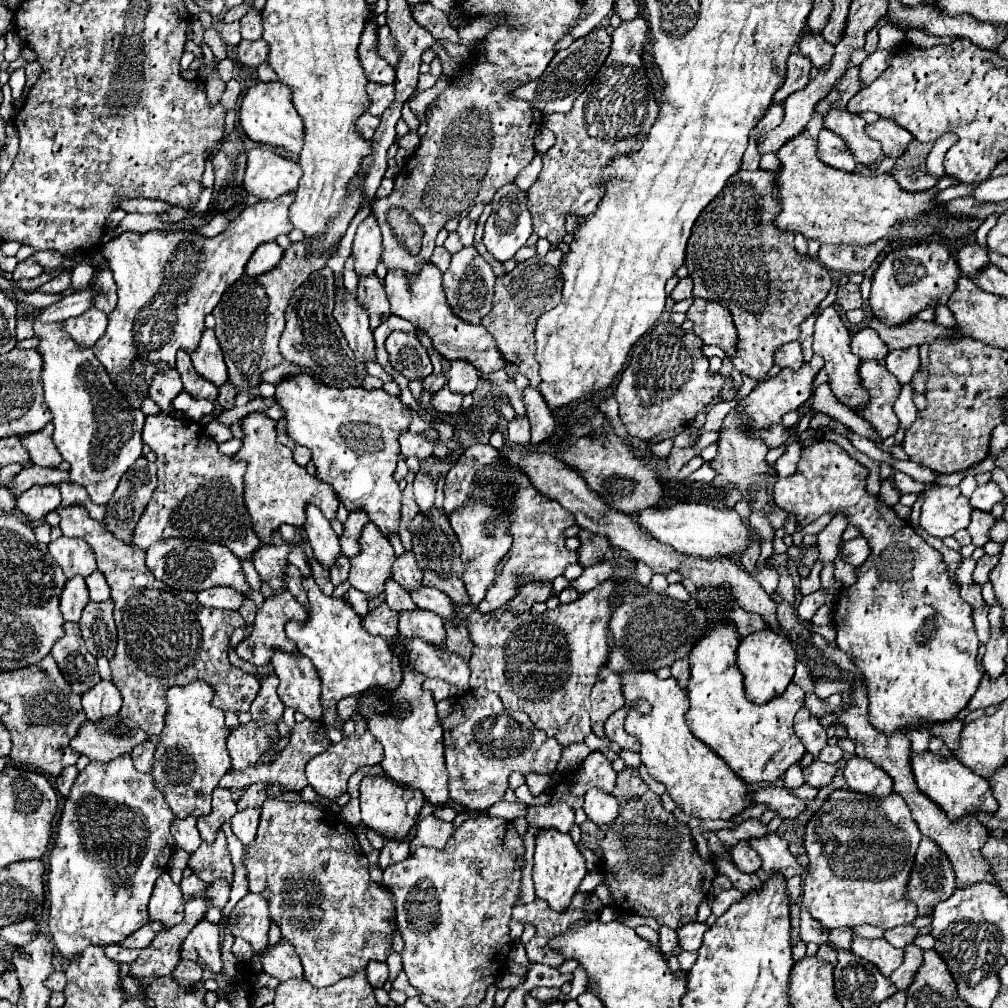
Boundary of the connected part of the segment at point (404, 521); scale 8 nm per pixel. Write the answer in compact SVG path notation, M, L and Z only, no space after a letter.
M409 470L407 476L405 476L406 487L402 491L402 507L399 526L399 538L405 548L405 550L411 550L411 536L409 536L409 524L419 512L419 507L415 502L413 494L413 482L415 480L415 474Z

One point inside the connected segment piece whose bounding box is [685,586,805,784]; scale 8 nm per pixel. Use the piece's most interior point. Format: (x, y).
(746, 735)

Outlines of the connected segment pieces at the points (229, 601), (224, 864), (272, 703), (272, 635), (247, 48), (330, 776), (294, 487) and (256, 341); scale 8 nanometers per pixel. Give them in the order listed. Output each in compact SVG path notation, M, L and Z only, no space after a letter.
M217 586L217 588L207 588L197 594L199 602L205 604L207 608L221 608L221 610L239 610L245 596L229 586Z
M223 830L217 832L215 842L207 844L201 840L201 846L189 856L189 868L195 876L199 876L203 882L211 884L213 880L225 876L229 882L233 878L233 864L227 850L227 840Z
M265 674L261 678L261 688L249 710L253 720L257 720L259 724L283 718L285 706L281 704L281 700L277 696L277 684L279 684L279 678L275 674Z
M275 590L269 598L265 598L263 606L257 608L257 614L255 614L255 622L253 622L253 630L251 634L247 636L247 640L239 642L235 652L255 664L255 666L263 666L269 662L269 652L273 648L285 648L287 652L297 652L297 646L285 636L285 622L287 620L305 620L305 608L295 600L295 596L287 590Z
M241 40L237 46L237 54L243 64L259 66L259 64L267 62L267 44L263 40L255 40L255 42Z
M353 716L355 720L355 732L347 738L343 738L341 742L337 744L331 744L325 752L317 754L315 758L311 758L307 762L307 780L309 780L309 786L313 786L313 790L329 800L337 798L339 794L343 794L347 790L347 780L349 776L361 768L361 766L367 766L367 764L379 764L383 760L383 748L381 748L381 742L371 736L369 728L367 728L367 720L361 718L361 716Z
M251 412L245 418L241 418L239 424L243 430L243 446L239 452L231 456L231 460L247 464L247 472L243 476L245 506L251 516L253 532L259 536L261 542L269 544L271 532L277 530L281 524L303 526L305 524L303 506L309 502L319 506L327 520L335 518L339 502L333 488L329 488L329 484L323 484L315 474L309 474L305 466L299 466L293 460L291 448L277 442L275 422L271 418Z
M293 244L285 250L285 256L281 264L267 274L261 274L257 278L243 276L237 280L221 298L217 308L213 310L213 316L217 320L215 334L219 338L225 364L229 368L229 380L237 386L237 390L251 390L259 384L261 372L277 366L283 356L279 352L279 336L285 328L285 310L289 306L289 300L293 296L293 290L297 290L311 272L323 268L327 260L335 254L335 250L327 252L299 252L293 250Z

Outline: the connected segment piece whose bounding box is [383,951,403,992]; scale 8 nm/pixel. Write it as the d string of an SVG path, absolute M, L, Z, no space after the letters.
M395 951L391 952L386 960L386 964L389 968L389 978L384 984L383 988L389 992L392 989L392 983L397 978L399 973L403 970L401 956Z

